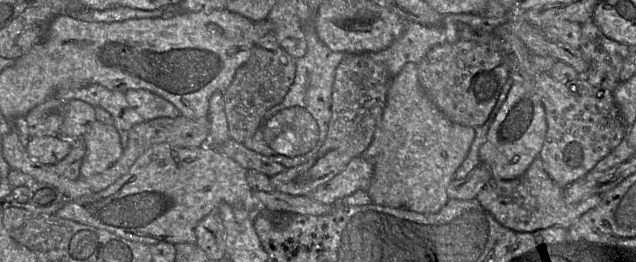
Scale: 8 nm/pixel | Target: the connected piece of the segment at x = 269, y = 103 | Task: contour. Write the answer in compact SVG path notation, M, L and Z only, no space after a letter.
M256 46L253 49L248 61L238 68L223 93L230 138L244 143L254 135L265 113L281 103L292 86L296 76L296 61L281 47L268 50Z

